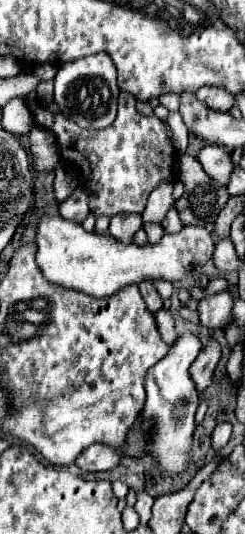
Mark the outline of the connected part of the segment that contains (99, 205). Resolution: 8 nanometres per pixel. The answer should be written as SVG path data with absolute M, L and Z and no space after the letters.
M127 93L119 95L117 119L111 123L111 127L105 127L99 131L83 131L81 127L75 127L75 123L71 123L71 119L67 119L63 115L53 115L53 113L45 111L39 103L33 105L33 115L41 127L51 129L57 135L57 141L61 145L61 157L71 159L73 163L79 163L79 167L83 169L87 189L91 189L91 211L95 215L109 215L111 217L121 211L141 213L149 193L161 181L173 177L173 145L171 145L171 131L169 131L167 123L157 119L155 115L147 117L147 115L137 113L135 99Z

